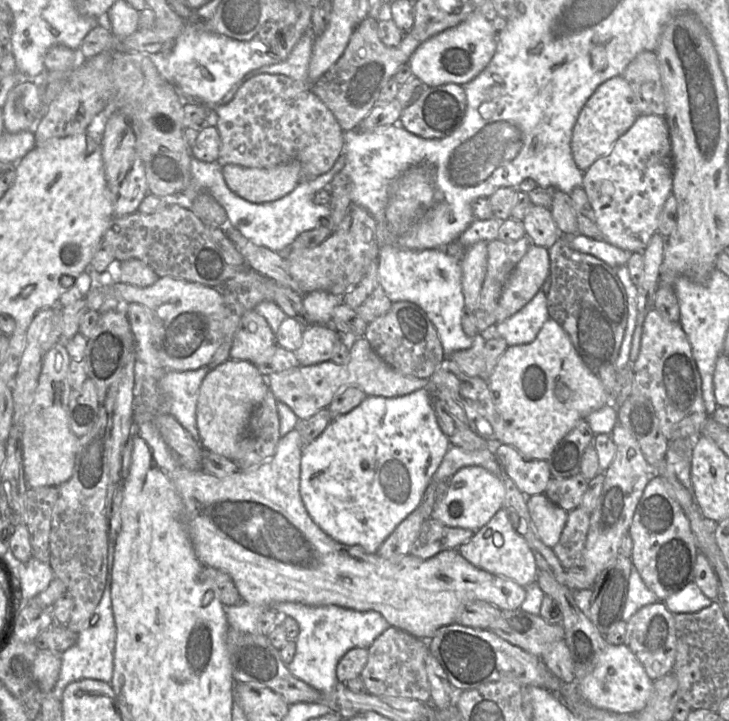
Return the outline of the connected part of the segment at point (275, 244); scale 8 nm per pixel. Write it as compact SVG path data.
M192 157L193 185L182 193L190 201L201 191L210 193L226 211L229 223L253 244L279 254L288 251L289 246L301 233L327 226L331 214L330 208L315 204L314 196L318 191L329 191L330 182L334 177L330 170L316 178L302 180L291 193L279 200L255 204L240 198L228 188L222 168L217 160L205 162Z

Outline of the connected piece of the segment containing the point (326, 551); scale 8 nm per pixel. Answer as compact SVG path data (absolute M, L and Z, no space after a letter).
M296 429L281 437L271 458L248 470L239 470L226 477L217 477L203 470L192 471L178 465L174 472L174 483L185 508L185 519L194 552L204 567L212 567L227 573L233 580L242 600L250 605L273 607L283 602L295 602L309 606L336 605L361 612L379 612L390 626L408 632L409 634L430 640L442 626L455 623L460 608L472 600L486 601L501 610L519 609L526 597L526 588L515 581L491 574L476 567L466 560L458 549L448 549L437 553L429 559L422 559L411 554L386 559L376 553L367 553L360 545L345 545L328 536L310 517L300 494L300 464L302 449L304 448L300 434Z

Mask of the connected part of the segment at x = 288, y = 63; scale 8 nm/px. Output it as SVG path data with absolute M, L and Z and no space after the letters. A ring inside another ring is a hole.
M310 28L299 39L293 47L288 58L277 64L267 65L258 69L252 70L241 78L219 101L218 105L229 103L238 89L249 79L259 74L282 74L290 77L297 83L304 84L311 91L311 83L309 82L308 69L313 50L314 33L313 28Z

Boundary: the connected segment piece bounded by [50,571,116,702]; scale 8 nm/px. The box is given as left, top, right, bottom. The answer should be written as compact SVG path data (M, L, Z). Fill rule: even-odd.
M112 571L110 584L106 578L106 586L102 598L95 609L94 616L89 628L78 633L78 639L75 645L61 653L61 671L59 678L53 690L50 692L56 698L61 700L65 688L68 684L82 679L98 679L110 683L114 669L114 648L116 639L116 626L112 609L111 599Z

